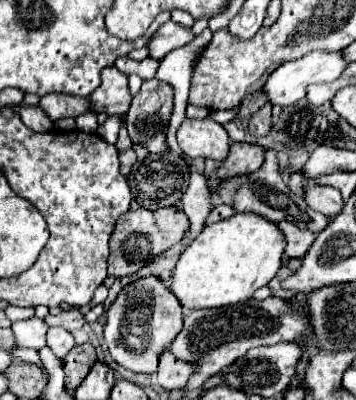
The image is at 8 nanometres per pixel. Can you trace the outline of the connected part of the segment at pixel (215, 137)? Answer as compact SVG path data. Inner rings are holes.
M184 120L178 128L178 144L190 158L212 158L224 160L230 148L230 136L222 124L204 120Z

